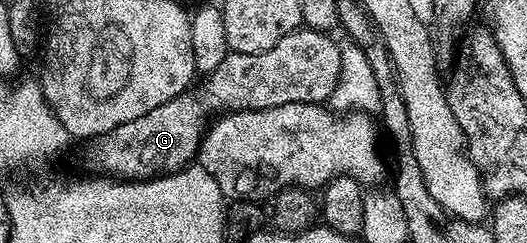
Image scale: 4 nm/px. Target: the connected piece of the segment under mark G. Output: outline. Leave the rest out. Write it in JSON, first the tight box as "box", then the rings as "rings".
{"box":[85,27,341,181],"rings":[[[302,27],[291,35],[283,35],[283,39],[279,39],[279,43],[271,47],[271,51],[255,55],[226,52],[225,58],[212,66],[213,74],[201,86],[198,84],[192,91],[180,93],[175,99],[147,111],[147,115],[131,119],[131,123],[119,123],[119,127],[111,131],[98,133],[86,144],[89,146],[85,149],[85,157],[97,168],[94,170],[98,174],[122,181],[148,181],[150,177],[162,177],[165,173],[179,171],[198,156],[201,142],[211,121],[209,113],[221,115],[226,111],[238,109],[270,109],[283,103],[319,105],[328,102],[335,91],[335,83],[339,83],[341,66],[341,45],[333,42],[333,39],[328,33]]]}

